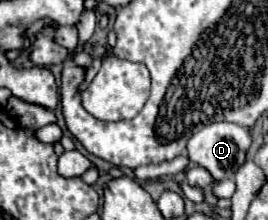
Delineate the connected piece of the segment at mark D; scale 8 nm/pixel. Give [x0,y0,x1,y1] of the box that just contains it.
[187,123,251,181]

